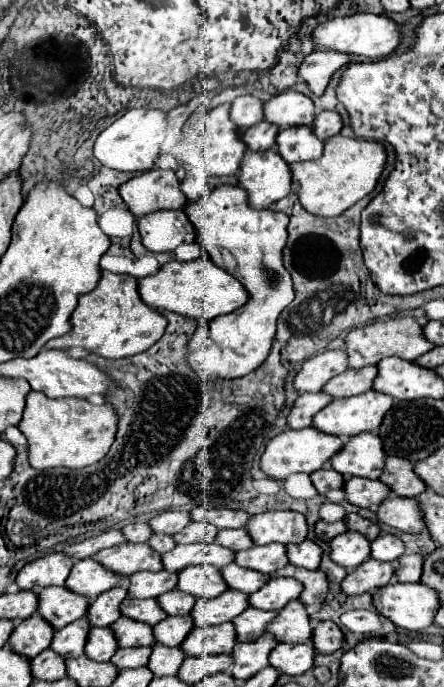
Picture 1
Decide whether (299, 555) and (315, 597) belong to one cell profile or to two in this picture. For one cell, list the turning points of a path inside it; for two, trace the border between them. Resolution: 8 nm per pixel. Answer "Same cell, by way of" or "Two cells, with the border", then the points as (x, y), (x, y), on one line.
Two cells, with the border (288, 564), (292, 564), (296, 567), (306, 568), (307, 570), (318, 570)

